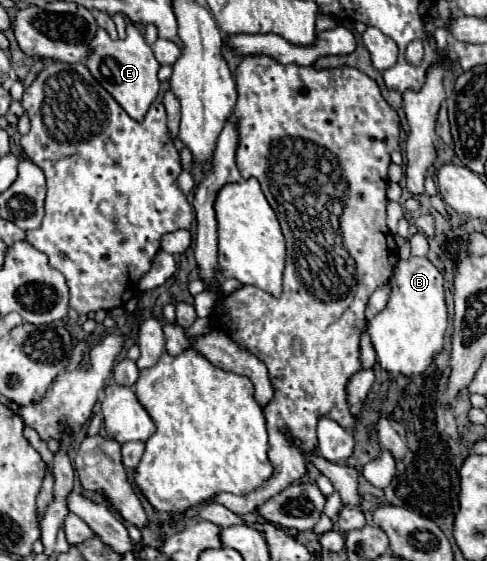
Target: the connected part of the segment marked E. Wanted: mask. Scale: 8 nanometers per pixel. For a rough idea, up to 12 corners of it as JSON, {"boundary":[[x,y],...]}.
{"boundary":[[140,27],[94,37],[86,67],[134,121],[160,91]]}

